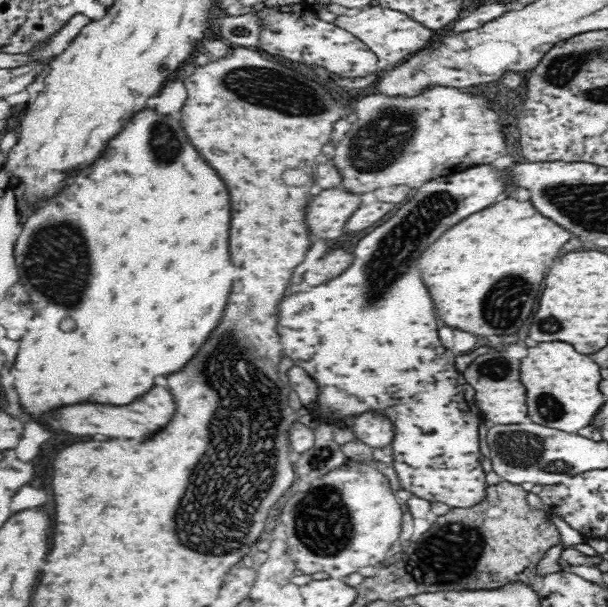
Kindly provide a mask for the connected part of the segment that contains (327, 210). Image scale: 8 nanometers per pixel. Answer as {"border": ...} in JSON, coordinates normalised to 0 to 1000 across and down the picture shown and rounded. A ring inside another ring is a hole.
{"border":[[[567,310],[531,311],[508,339],[505,366],[525,392],[544,395],[569,379],[569,366],[594,343],[594,326]]]}

